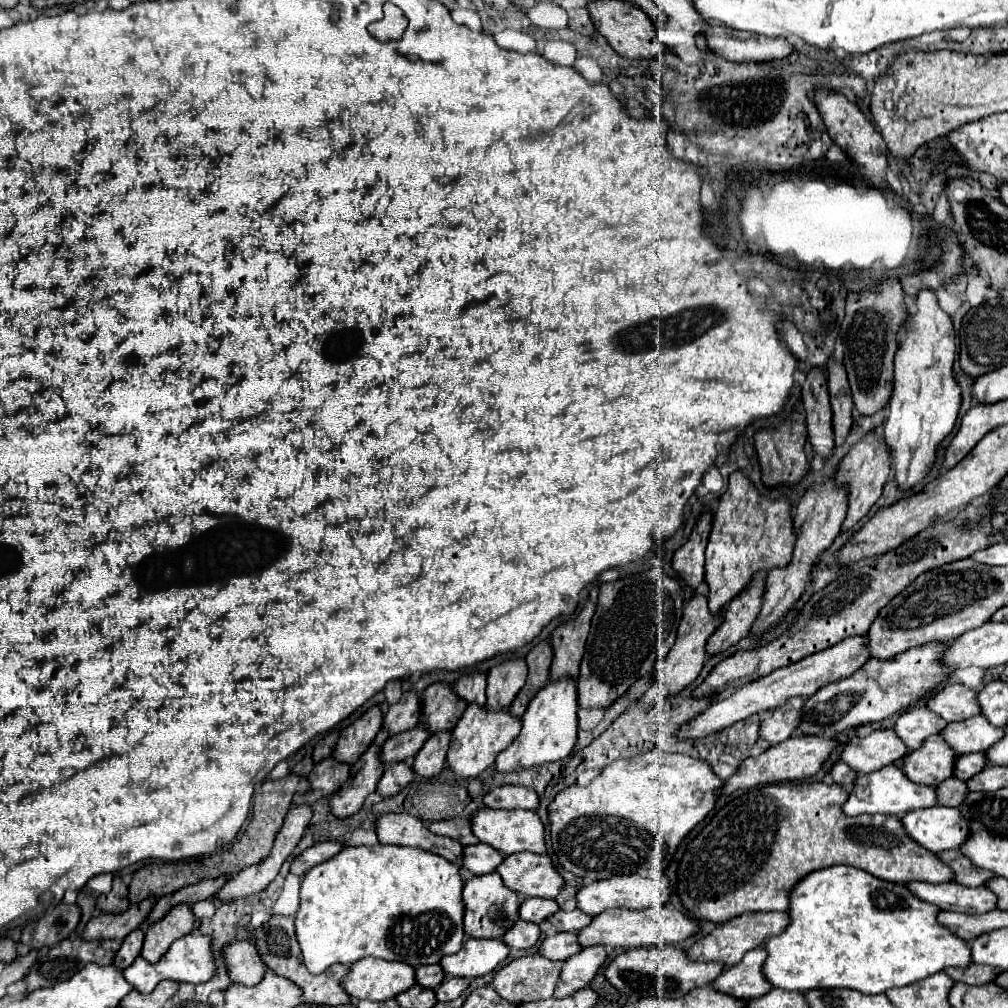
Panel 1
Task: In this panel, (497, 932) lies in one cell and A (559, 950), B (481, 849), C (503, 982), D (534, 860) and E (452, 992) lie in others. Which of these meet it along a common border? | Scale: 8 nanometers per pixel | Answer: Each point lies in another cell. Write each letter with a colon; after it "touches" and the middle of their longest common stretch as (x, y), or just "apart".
A: apart
B: touches (485, 873)
C: apart
D: touches (508, 887)
E: apart

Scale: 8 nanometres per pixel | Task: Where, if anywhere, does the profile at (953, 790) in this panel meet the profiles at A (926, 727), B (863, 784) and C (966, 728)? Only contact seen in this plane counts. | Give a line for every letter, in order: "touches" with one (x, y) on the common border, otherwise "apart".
A: apart
B: touches (936, 795)
C: apart

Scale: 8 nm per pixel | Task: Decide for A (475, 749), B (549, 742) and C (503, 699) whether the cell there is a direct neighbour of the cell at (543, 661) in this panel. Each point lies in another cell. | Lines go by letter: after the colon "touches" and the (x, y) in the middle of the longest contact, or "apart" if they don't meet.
A: touches (513, 715)
B: touches (533, 697)
C: touches (523, 685)

